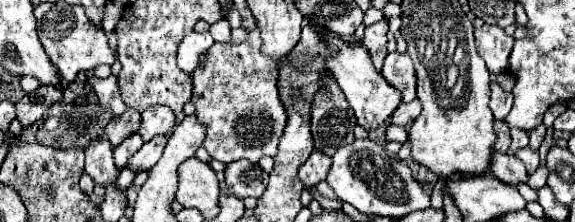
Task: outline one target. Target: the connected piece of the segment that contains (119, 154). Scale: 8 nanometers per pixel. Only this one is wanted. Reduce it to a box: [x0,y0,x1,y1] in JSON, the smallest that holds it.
[114,134,144,172]

